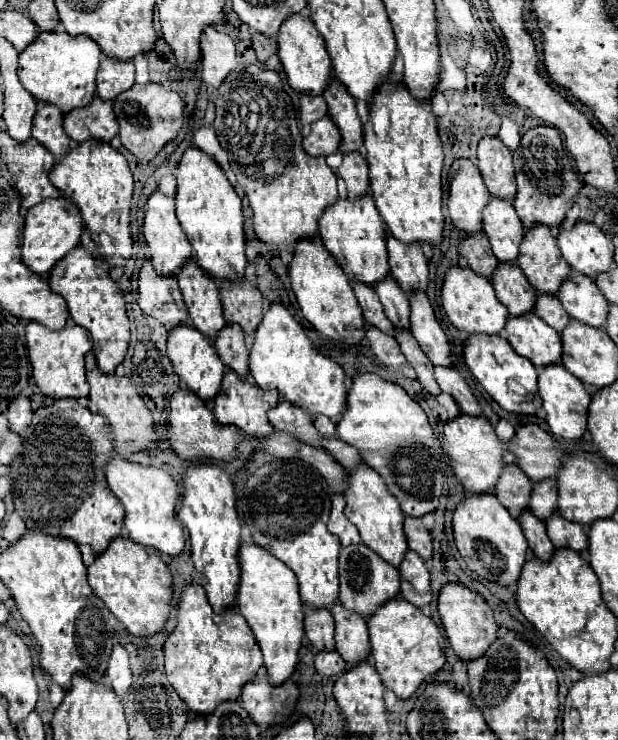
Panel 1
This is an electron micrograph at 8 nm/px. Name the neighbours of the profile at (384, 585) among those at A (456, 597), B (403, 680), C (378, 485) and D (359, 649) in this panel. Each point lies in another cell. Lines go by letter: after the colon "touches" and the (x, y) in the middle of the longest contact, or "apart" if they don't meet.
A: apart
B: touches (382, 605)
C: touches (379, 556)
D: touches (351, 610)

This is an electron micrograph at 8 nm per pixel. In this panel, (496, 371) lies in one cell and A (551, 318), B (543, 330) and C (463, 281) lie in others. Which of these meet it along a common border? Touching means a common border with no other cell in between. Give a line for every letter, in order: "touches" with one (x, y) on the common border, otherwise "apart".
A: apart
B: touches (518, 353)
C: touches (486, 333)

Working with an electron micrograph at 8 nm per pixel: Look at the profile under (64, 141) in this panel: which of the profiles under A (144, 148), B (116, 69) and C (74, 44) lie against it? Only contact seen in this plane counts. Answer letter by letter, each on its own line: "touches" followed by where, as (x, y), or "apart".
A: apart
B: apart
C: touches (54, 105)

